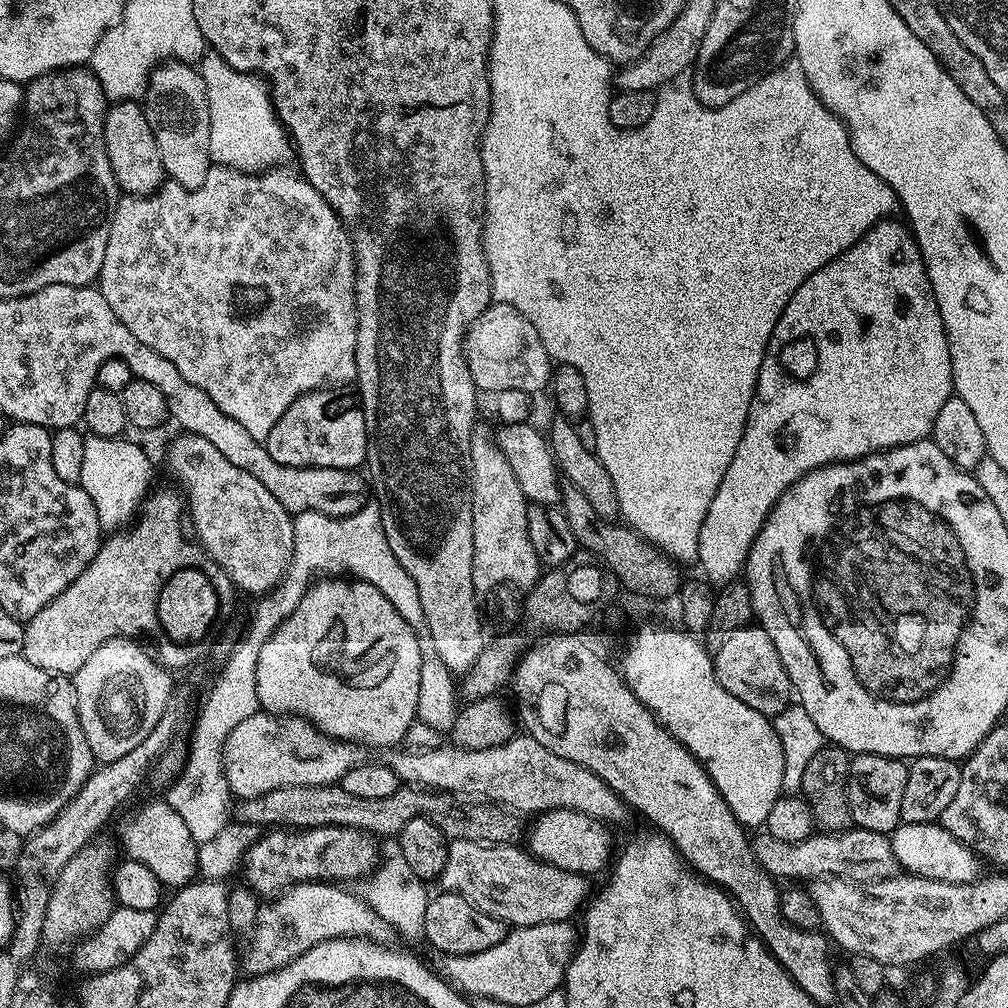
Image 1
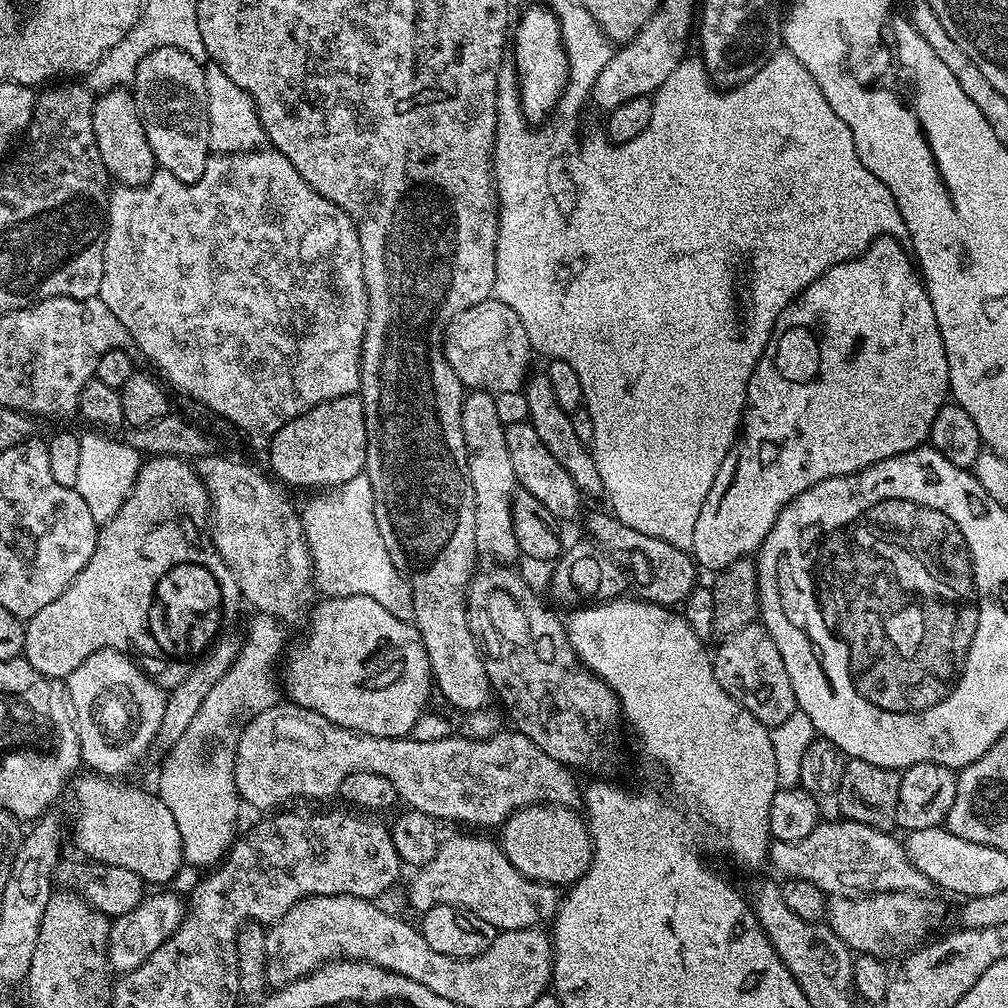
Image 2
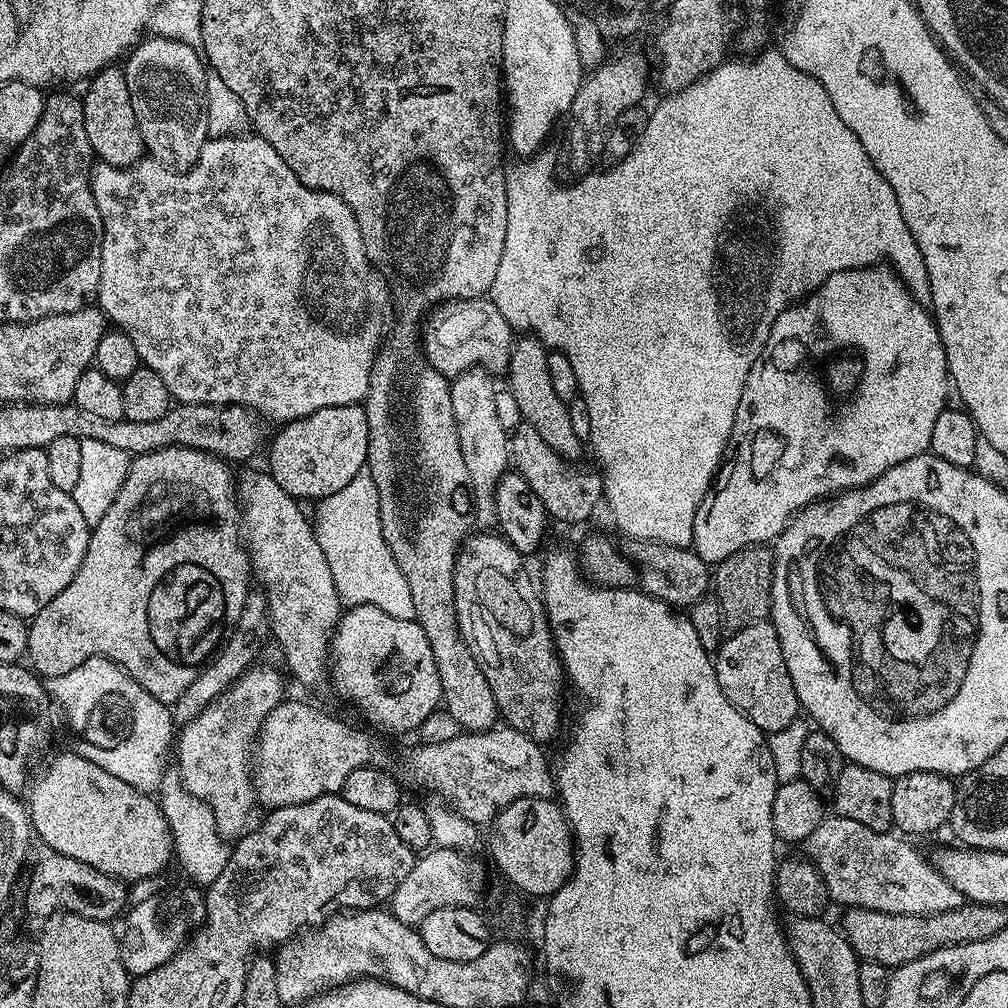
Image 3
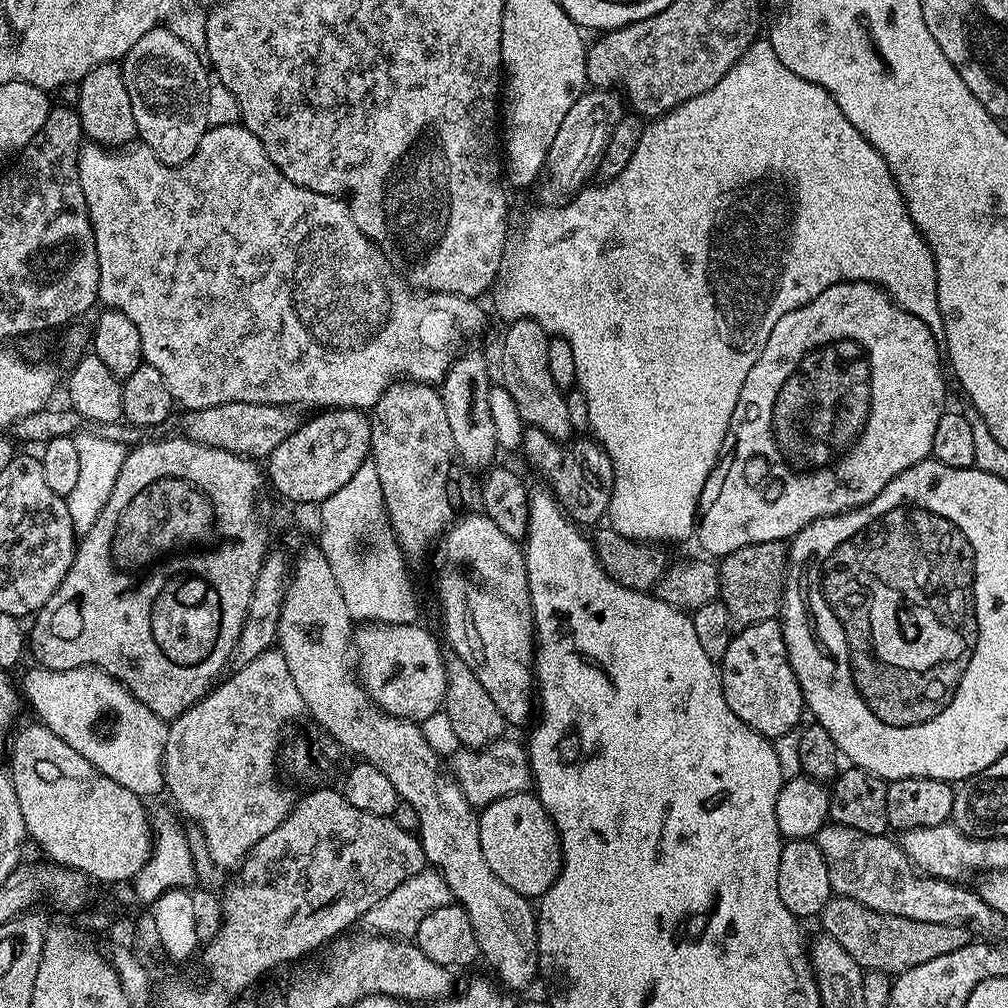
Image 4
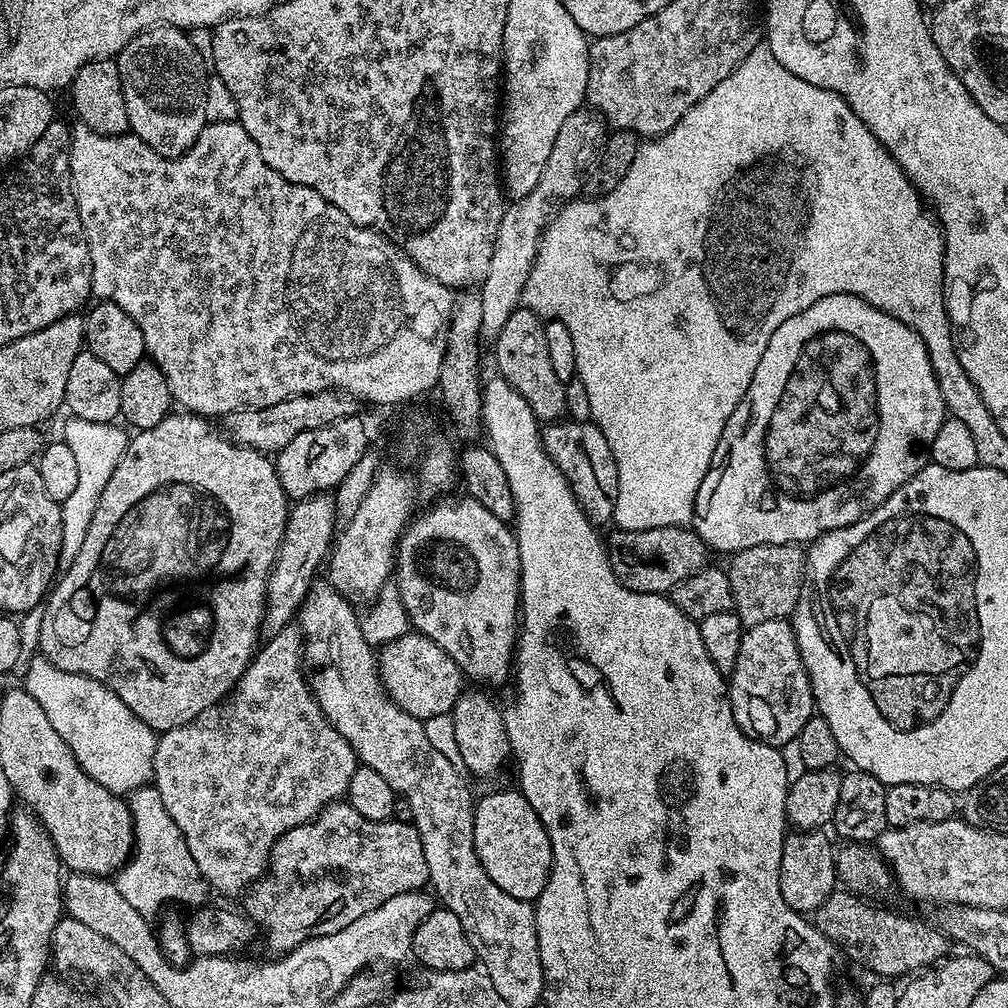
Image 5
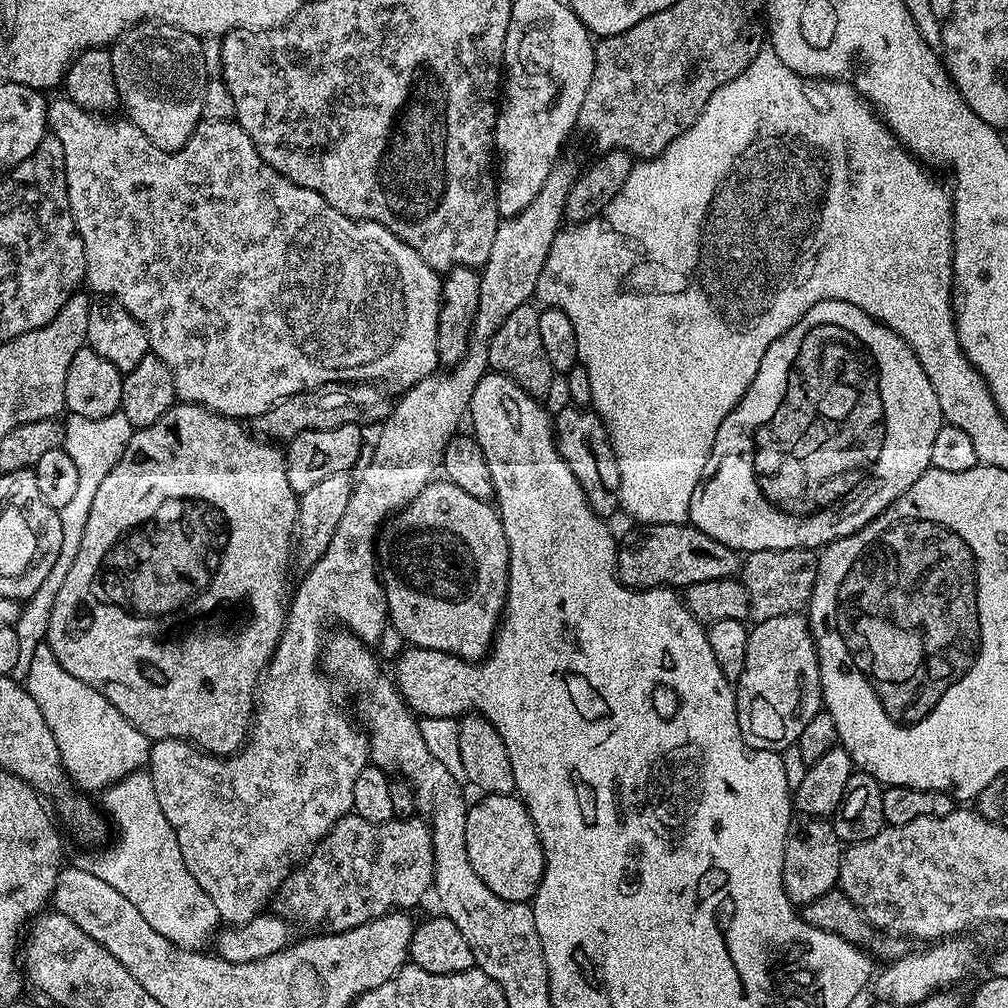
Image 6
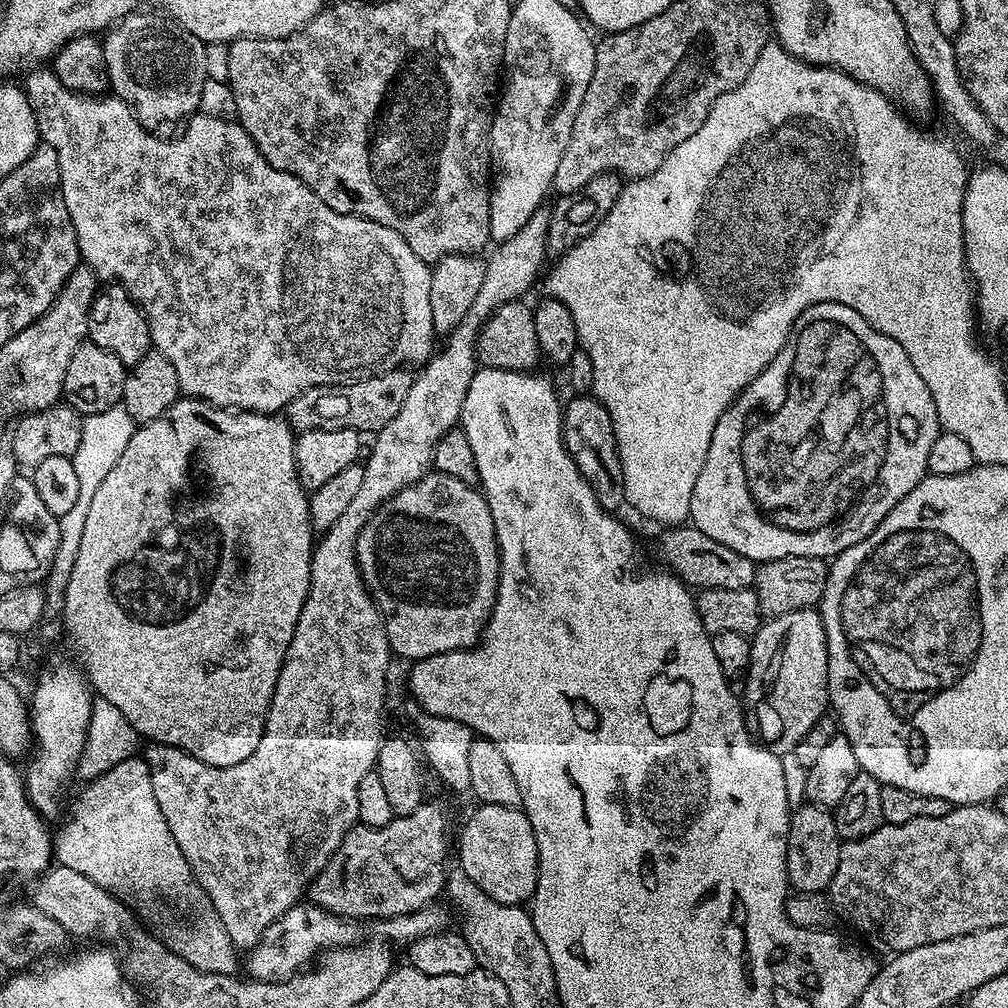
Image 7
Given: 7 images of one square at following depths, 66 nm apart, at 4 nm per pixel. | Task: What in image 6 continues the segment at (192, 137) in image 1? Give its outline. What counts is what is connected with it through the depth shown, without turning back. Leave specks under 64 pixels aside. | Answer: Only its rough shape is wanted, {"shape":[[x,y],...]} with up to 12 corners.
{"shape":[[145,22],[111,45],[120,104],[158,150],[202,123],[201,37]]}

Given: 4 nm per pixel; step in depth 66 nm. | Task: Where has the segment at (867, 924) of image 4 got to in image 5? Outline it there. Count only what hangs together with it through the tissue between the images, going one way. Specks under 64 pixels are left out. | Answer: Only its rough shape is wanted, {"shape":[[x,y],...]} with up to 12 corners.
{"shape":[[855,892],[818,906],[815,926],[880,978],[941,963],[949,937]]}

